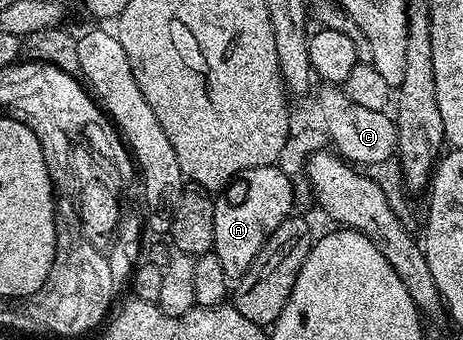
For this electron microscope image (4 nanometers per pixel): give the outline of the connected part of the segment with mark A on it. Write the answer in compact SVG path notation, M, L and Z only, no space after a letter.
M277 165L247 169L242 171L236 182L232 184L231 192L233 191L234 199L220 200L218 198L214 202L215 241L213 242L212 254L219 257L219 262L223 264L223 273L227 273L230 281L236 281L245 274L245 270L255 261L259 249L263 249L267 237L271 233L275 233L275 229L279 229L279 225L284 219L290 218L294 214L293 183L294 180Z

